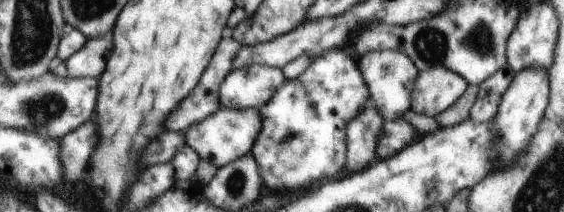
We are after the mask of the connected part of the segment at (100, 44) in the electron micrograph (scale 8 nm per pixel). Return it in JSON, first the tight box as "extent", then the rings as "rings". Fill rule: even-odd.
{"extent":[53,29,112,78],"rings":[[[112,29],[106,37],[87,38],[84,47],[71,55],[53,70],[55,76],[67,78],[100,77],[104,73],[106,61],[112,53]]]}

